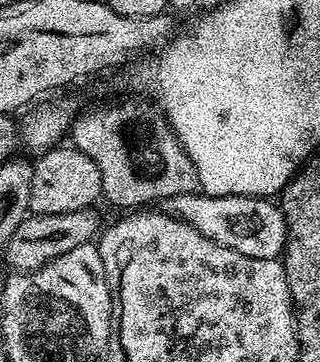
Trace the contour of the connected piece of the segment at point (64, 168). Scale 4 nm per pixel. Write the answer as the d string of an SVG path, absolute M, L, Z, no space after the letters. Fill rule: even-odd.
M59 144L33 163L30 214L63 214L89 210L94 201L102 198L100 168L90 156L74 149L70 144Z

